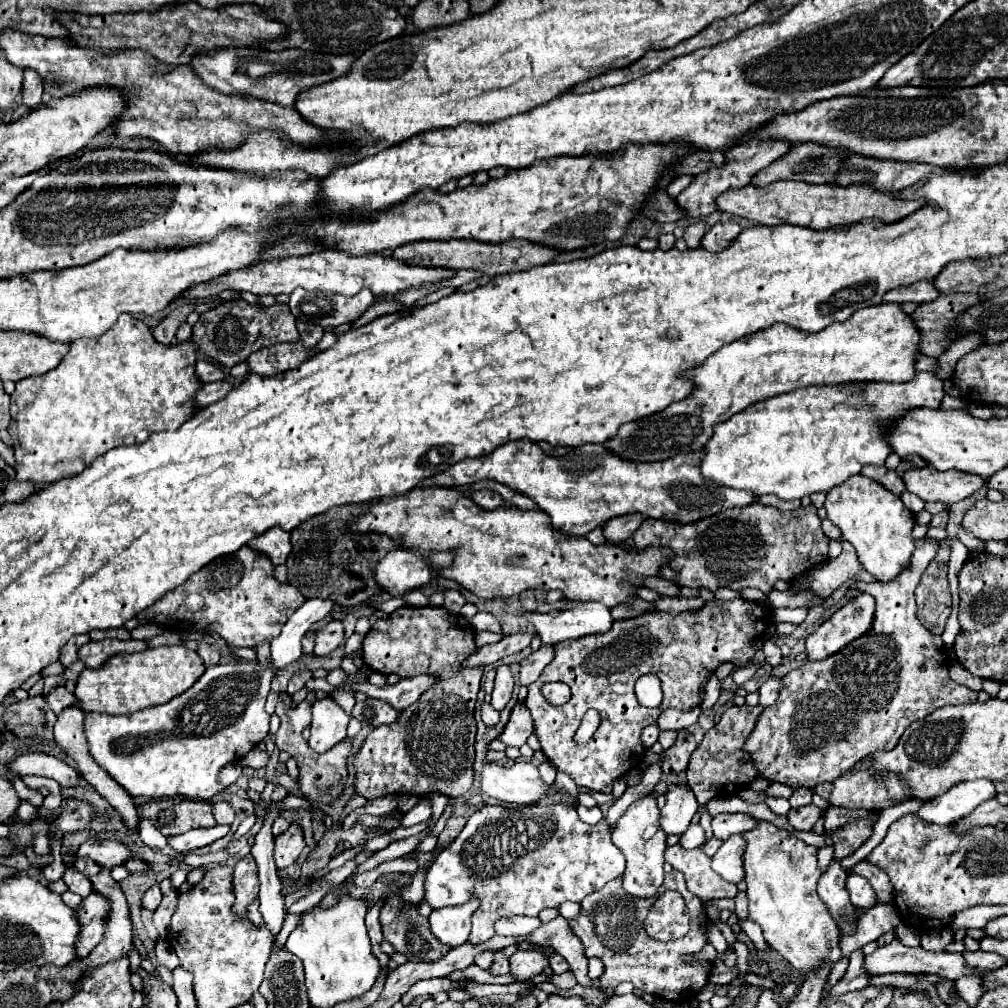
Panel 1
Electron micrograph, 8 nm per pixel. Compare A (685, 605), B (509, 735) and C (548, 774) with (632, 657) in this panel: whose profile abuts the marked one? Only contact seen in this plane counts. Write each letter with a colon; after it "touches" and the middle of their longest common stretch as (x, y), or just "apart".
A: touches (681, 612)
B: touches (530, 715)
C: touches (553, 765)

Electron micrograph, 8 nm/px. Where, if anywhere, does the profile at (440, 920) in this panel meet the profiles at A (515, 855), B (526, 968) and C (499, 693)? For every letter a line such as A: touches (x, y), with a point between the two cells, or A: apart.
A: touches (463, 903)
B: apart
C: apart

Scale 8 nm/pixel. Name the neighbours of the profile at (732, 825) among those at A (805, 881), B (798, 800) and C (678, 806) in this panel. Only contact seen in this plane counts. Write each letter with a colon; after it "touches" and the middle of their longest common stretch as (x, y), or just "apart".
A: touches (752, 828)
B: apart
C: apart

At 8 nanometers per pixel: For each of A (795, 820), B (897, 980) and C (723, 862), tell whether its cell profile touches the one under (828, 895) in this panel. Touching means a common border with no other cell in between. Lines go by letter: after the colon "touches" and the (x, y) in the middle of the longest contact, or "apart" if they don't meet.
A: apart
B: apart
C: apart

